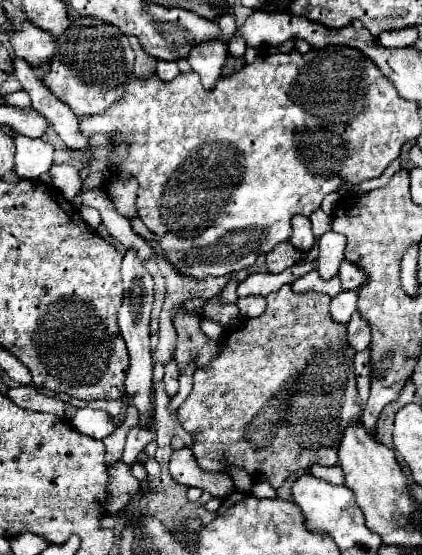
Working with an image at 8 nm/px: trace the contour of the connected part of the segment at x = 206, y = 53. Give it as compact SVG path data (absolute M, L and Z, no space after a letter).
M208 40L196 44L188 54L188 64L200 76L204 88L212 88L222 74L222 66L226 62L228 48L222 40Z

